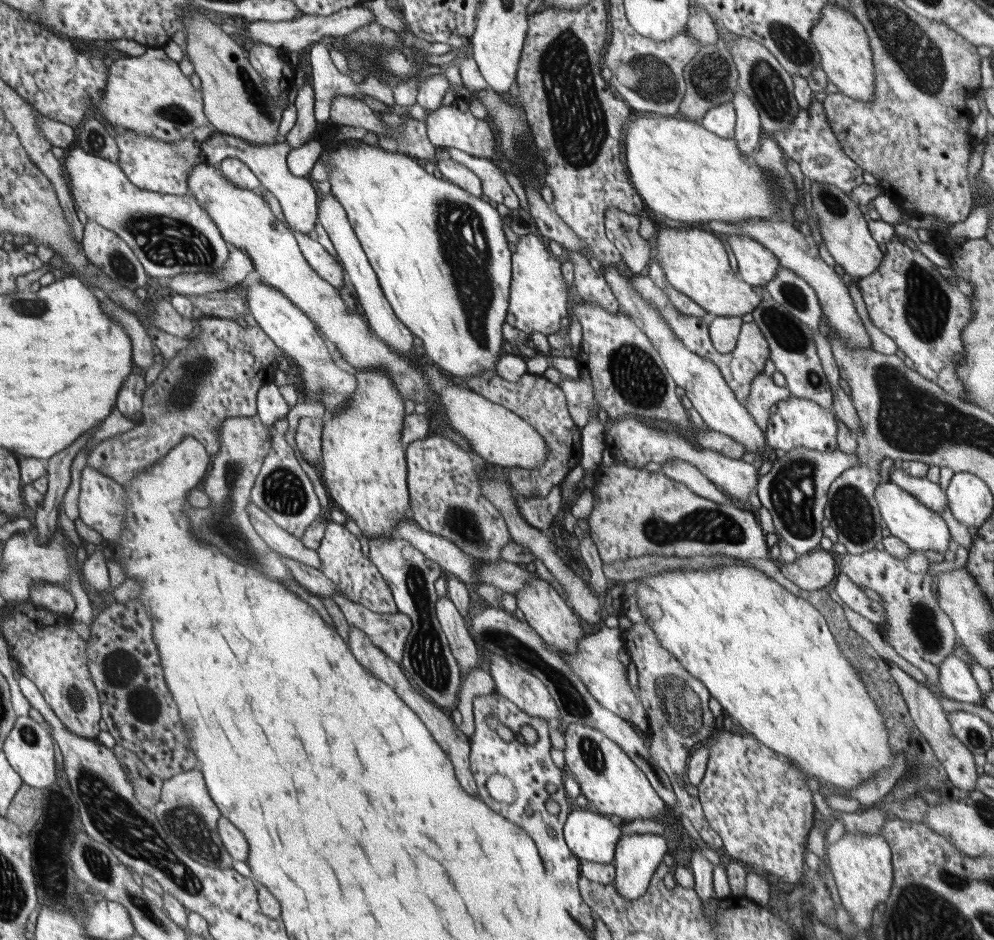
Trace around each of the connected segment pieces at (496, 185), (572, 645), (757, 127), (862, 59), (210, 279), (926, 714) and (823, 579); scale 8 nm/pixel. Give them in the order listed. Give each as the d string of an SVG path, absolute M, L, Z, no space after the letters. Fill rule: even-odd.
M442 147L442 150L448 152L446 156L463 164L481 178L483 194L486 200L494 200L494 202L504 204L511 210L521 208L518 196L510 187L502 171L494 165L492 160L472 156L457 148L448 147L445 149Z
M540 577L531 578L525 588L514 594L517 608L525 616L525 621L555 650L561 652L577 652L579 640L587 636L582 628L581 618L575 613L560 594L546 580Z
M739 88L735 92L732 102L736 111L733 137L737 140L737 147L743 155L752 155L756 148L759 148L759 140L763 134L759 110L744 89Z
M836 4L824 6L819 21L811 30L811 39L820 53L821 67L828 81L837 86L838 92L857 101L873 99L876 78L869 38L862 23L849 10Z
M230 246L229 260L222 269L212 273L183 273L172 277L168 288L173 294L210 295L216 292L230 291L253 272L253 262L250 257L235 246Z
M884 660L889 667L889 673L893 676L894 680L899 684L901 693L905 698L908 705L910 716L916 723L920 732L929 740L932 751L942 764L948 779L960 791L974 791L976 789L976 781L978 781L978 772L976 772L976 756L970 753L966 747L954 736L950 723L947 719L947 713L942 708L941 702L936 698L930 689L922 685L919 681L912 678L905 671L902 671L889 660Z
M817 549L780 567L782 574L805 591L814 591L828 586L837 576L834 556L828 551Z

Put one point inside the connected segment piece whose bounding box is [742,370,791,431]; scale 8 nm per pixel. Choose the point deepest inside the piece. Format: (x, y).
(764, 394)

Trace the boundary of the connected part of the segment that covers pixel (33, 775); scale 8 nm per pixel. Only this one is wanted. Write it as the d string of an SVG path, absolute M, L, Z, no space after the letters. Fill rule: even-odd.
M19 717L16 725L2 748L6 760L12 769L19 774L22 782L36 789L46 789L56 781L56 750L50 734L32 717Z

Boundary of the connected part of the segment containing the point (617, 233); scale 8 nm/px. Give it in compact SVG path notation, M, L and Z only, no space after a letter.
M609 208L605 212L605 236L620 251L621 263L631 274L645 275L653 258L653 242L645 241L638 233L639 224L639 215L628 214L618 208Z

